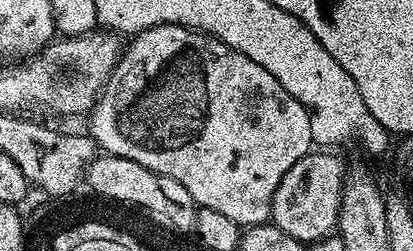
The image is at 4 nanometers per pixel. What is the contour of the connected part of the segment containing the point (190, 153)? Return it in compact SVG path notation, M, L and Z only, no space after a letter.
M161 24L141 31L128 42L131 43L128 46L126 43L125 49L120 53L115 71L107 81L106 88L96 100L94 108L89 111L89 119L91 118L89 134L94 138L98 149L103 154L133 160L161 176L169 176L169 180L177 180L177 184L182 184L189 192L189 196L193 196L196 207L213 208L213 212L229 216L229 220L233 220L241 228L264 225L271 217L271 201L273 192L277 192L277 184L281 184L285 172L289 172L289 168L293 168L297 160L312 153L313 143L307 107L293 100L293 96L289 96L289 92L285 92L285 88L281 88L281 84L277 84L277 80L273 80L273 76L269 76L269 72L265 72L261 64L256 64L255 61L249 60L249 56L229 48L229 44L225 44L214 34L203 34L199 30L190 30L188 26Z

